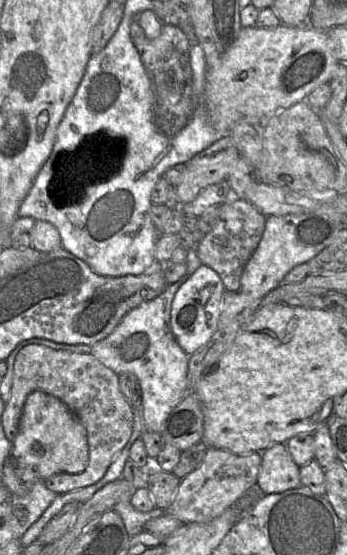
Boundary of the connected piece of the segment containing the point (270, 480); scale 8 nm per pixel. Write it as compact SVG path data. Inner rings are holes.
M284 443L267 448L262 457L256 485L264 494L281 493L299 487L300 467Z

